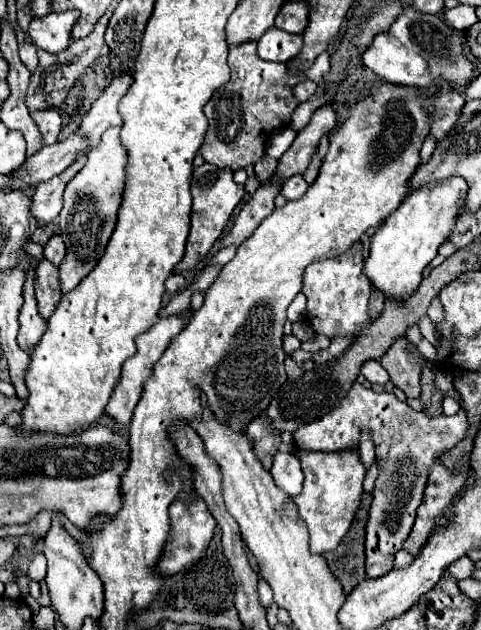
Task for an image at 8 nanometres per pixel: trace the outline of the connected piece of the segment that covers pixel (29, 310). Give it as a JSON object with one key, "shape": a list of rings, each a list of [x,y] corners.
{"shape":[[[34,267],[28,269],[26,275],[26,283],[22,289],[22,297],[24,297],[24,305],[20,309],[20,333],[18,333],[18,345],[28,351],[34,349],[34,345],[42,339],[44,331],[46,331],[46,319],[42,319],[38,315],[36,309],[36,299],[34,299]]]}

